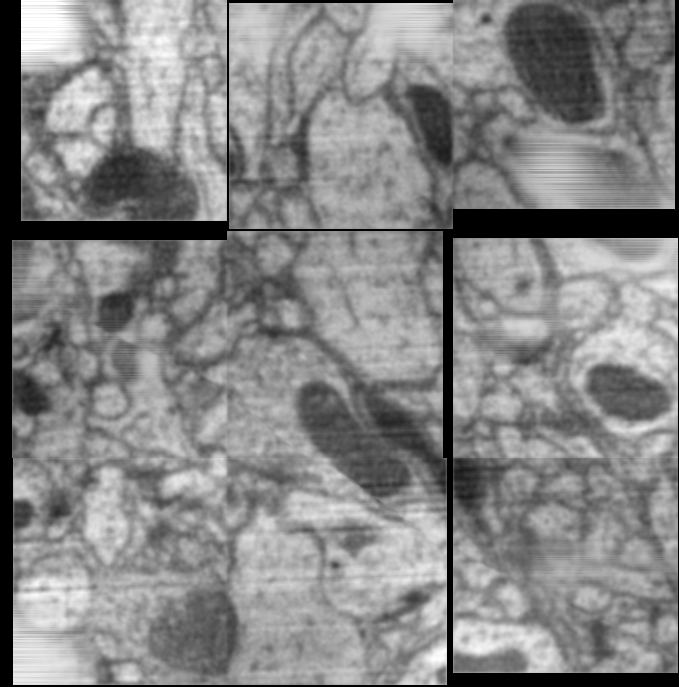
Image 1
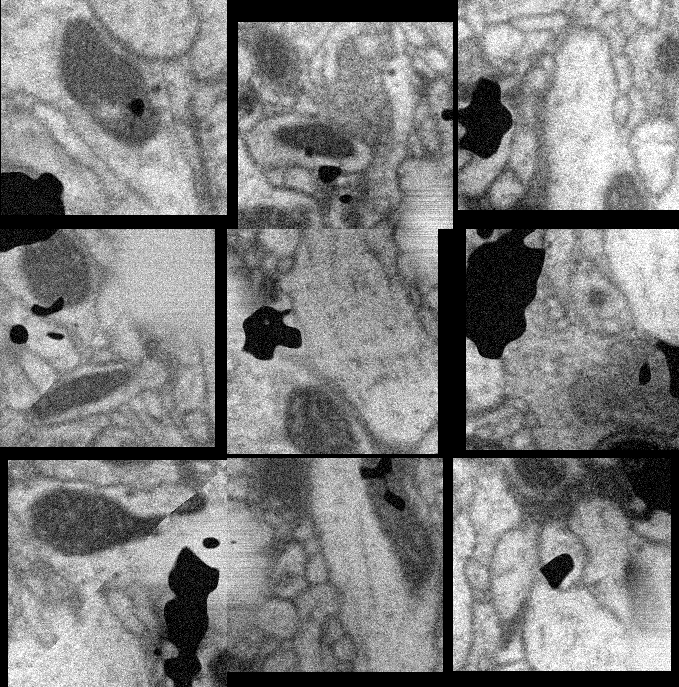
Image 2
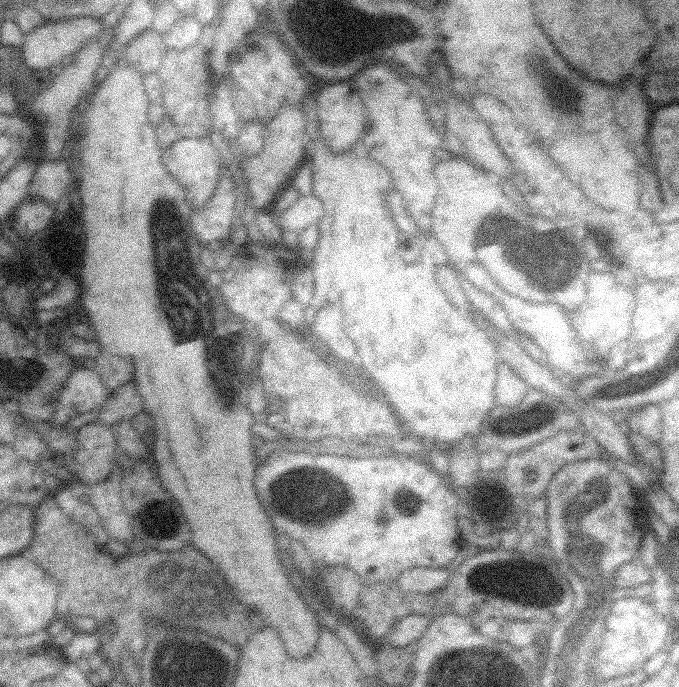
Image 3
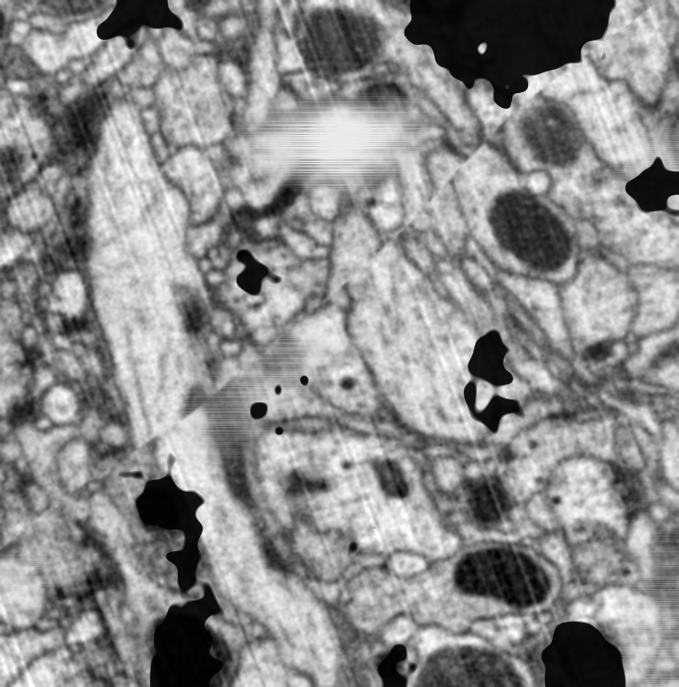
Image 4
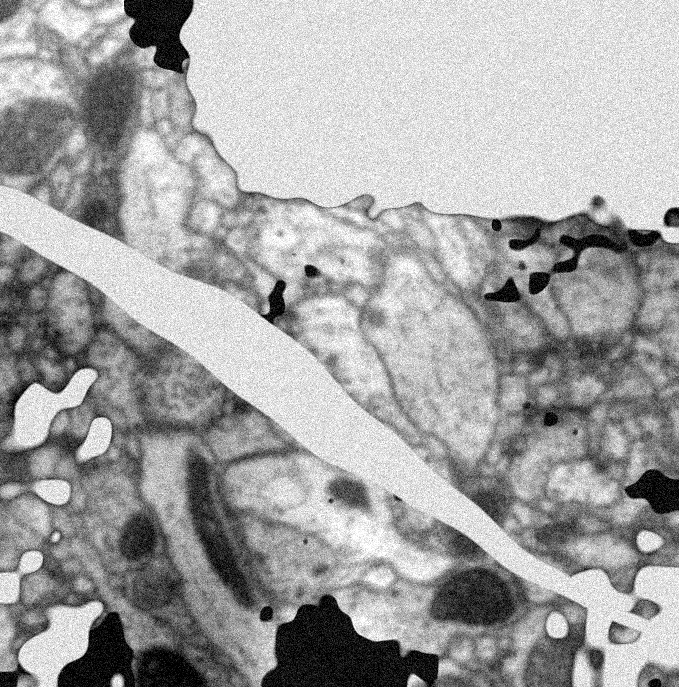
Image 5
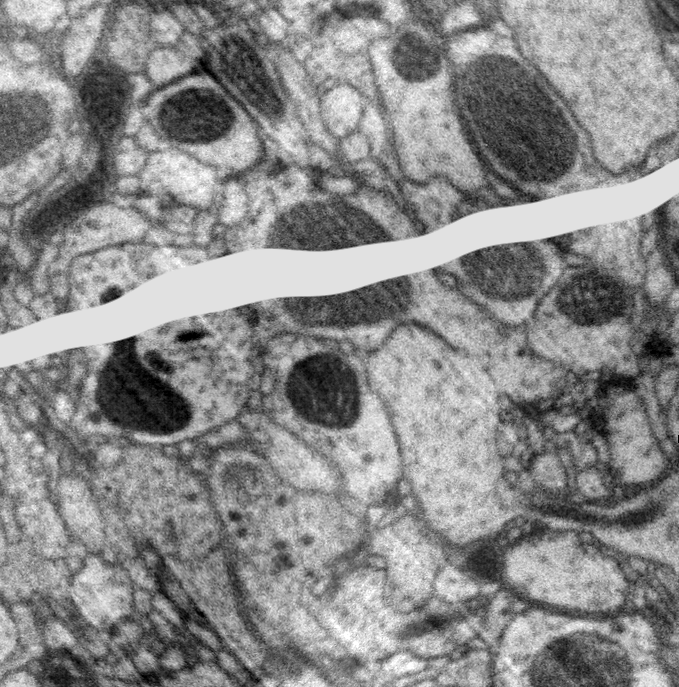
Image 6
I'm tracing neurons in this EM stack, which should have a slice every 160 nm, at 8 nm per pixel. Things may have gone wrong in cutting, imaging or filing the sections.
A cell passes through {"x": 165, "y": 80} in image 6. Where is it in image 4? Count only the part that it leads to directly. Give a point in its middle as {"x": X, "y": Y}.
{"x": 178, "y": 50}

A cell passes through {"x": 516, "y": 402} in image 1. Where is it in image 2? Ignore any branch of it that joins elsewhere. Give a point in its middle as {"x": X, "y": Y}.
{"x": 22, "y": 395}

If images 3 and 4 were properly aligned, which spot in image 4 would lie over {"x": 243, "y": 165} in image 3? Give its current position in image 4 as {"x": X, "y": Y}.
{"x": 247, "y": 171}

